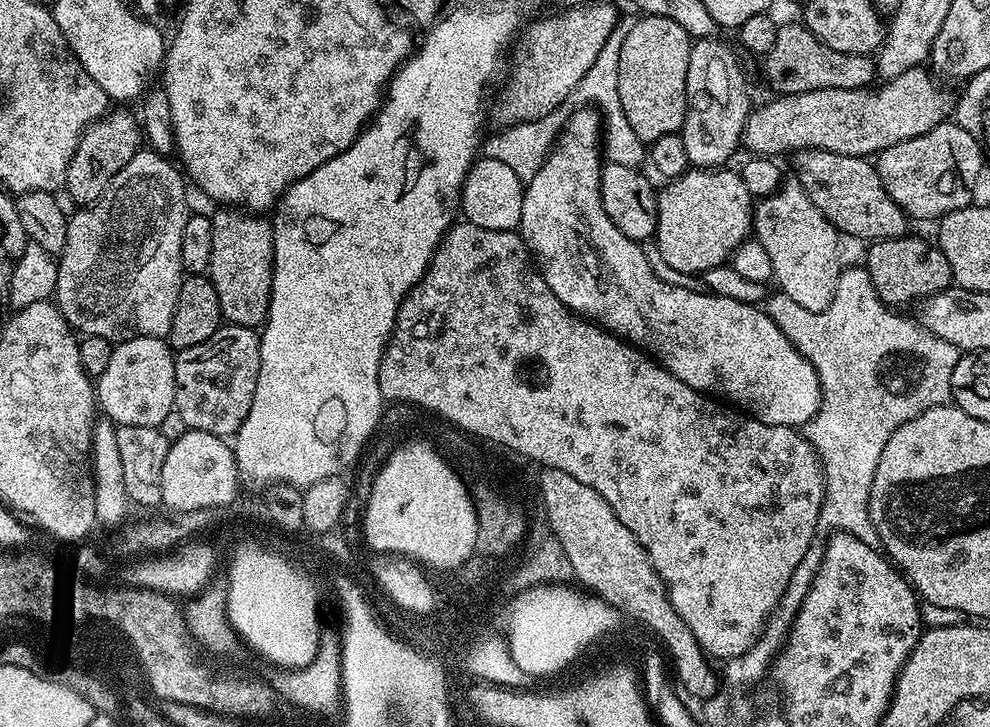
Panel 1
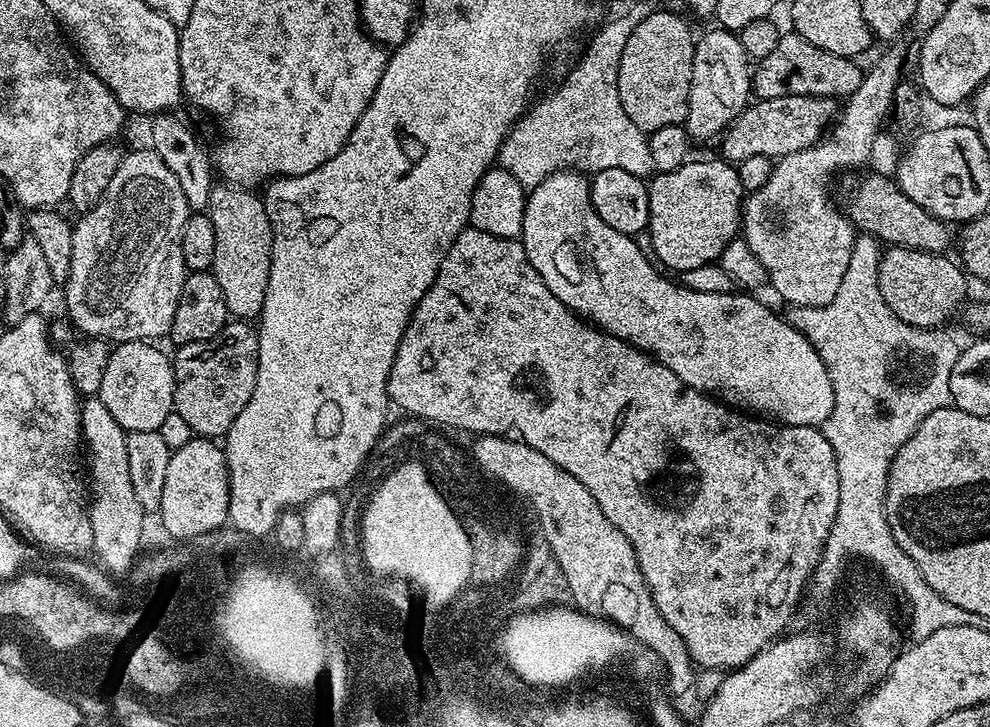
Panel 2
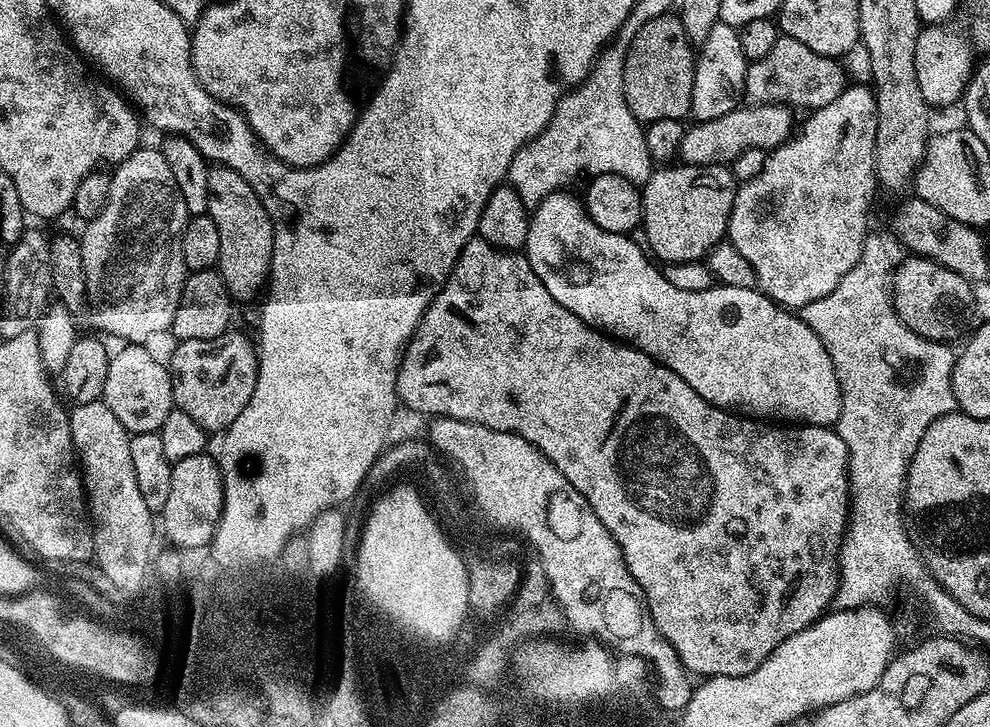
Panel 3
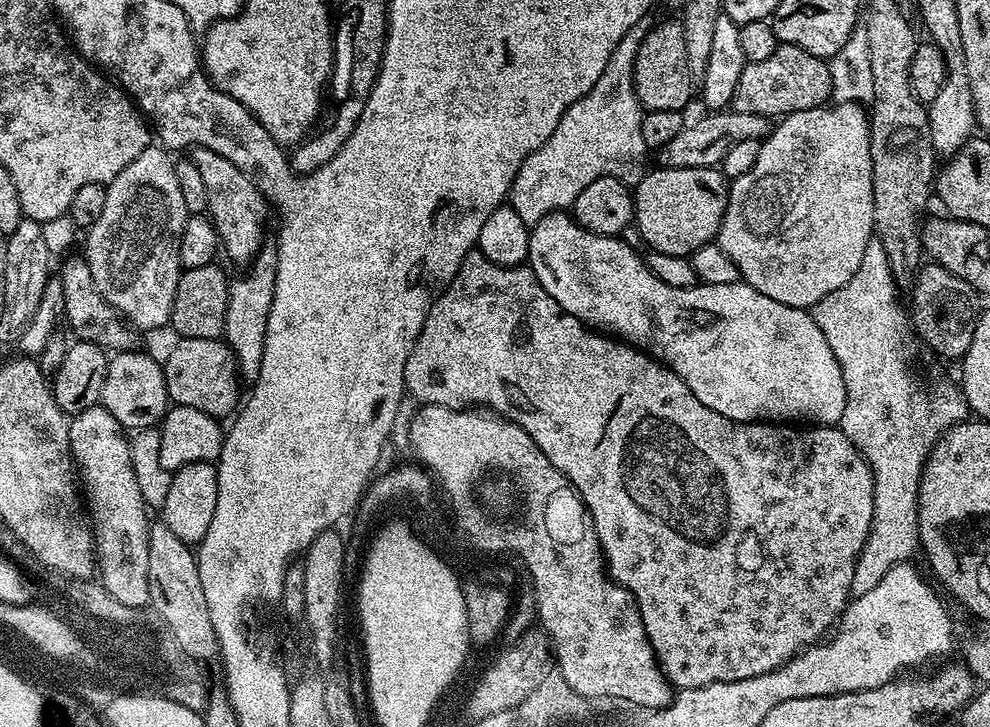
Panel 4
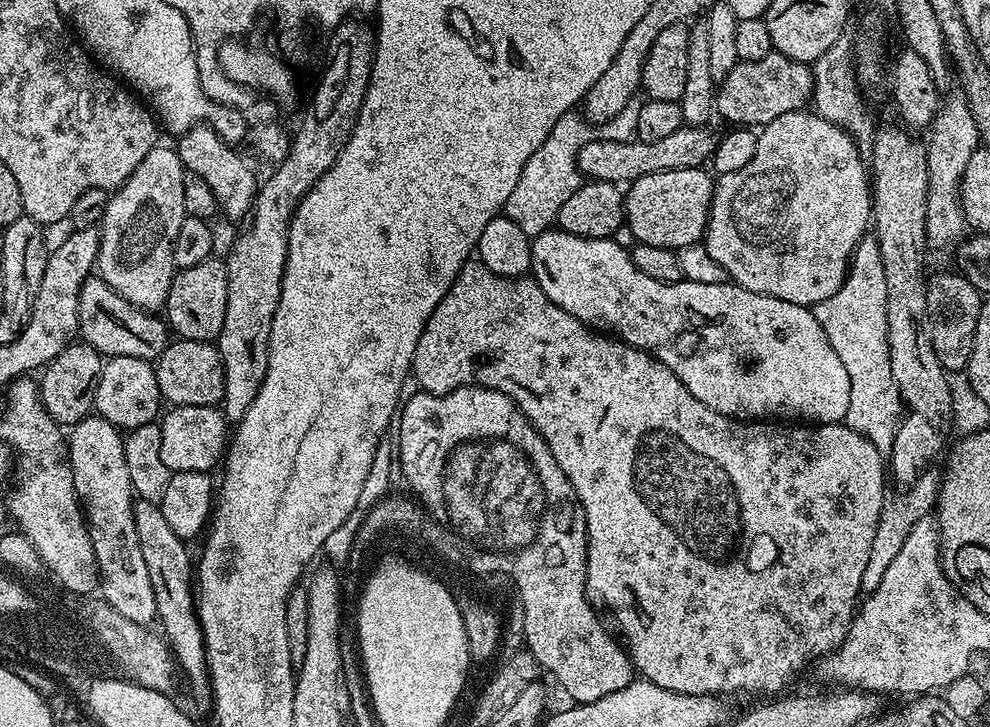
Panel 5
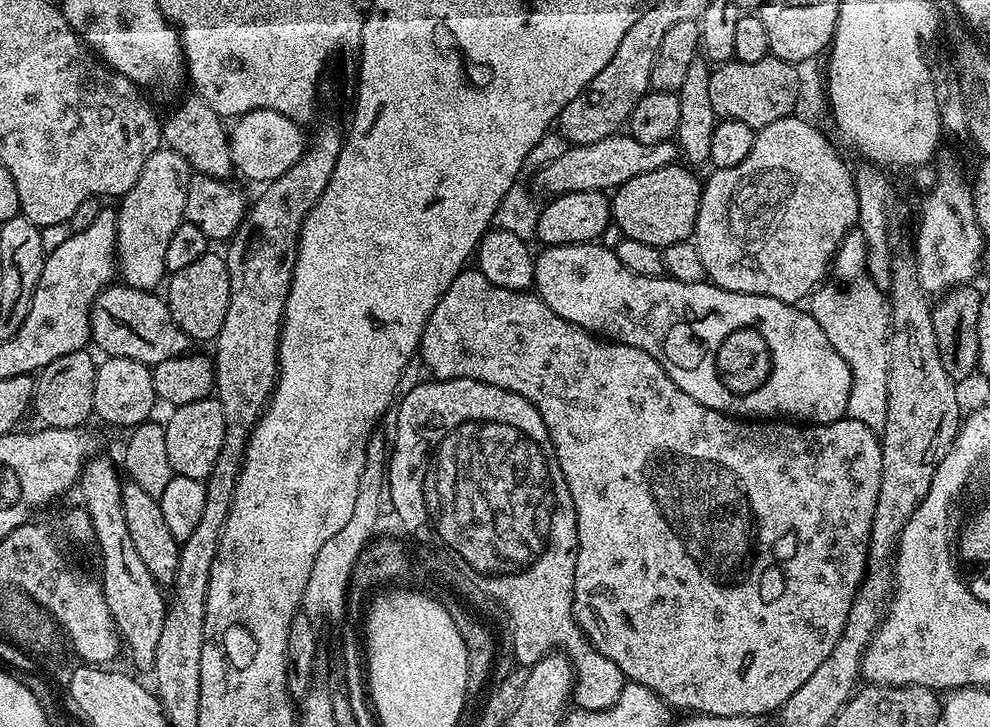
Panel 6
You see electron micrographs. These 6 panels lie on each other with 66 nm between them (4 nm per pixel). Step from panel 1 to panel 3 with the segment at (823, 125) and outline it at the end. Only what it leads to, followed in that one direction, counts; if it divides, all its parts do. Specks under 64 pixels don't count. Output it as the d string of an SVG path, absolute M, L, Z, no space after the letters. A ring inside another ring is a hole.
M745 103L739 108L730 110L730 114L722 114L722 118L693 123L693 128L691 125L682 138L679 159L686 164L728 166L734 158L738 158L738 154L742 154L742 150L777 148L778 145L785 144L788 137L793 135L792 116L794 116L793 109L787 104Z

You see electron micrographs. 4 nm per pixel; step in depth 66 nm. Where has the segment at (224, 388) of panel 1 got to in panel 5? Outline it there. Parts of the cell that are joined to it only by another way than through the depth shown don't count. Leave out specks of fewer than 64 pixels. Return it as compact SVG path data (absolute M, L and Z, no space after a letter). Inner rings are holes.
M173 339L155 361L158 390L172 406L216 406L224 399L224 367L219 347L207 340Z

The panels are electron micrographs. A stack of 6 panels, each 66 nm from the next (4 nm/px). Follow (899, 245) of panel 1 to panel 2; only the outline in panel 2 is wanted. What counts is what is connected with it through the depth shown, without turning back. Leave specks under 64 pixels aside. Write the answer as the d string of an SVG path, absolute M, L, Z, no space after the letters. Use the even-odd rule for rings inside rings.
M889 247L881 255L878 290L882 290L886 306L890 306L899 320L915 328L939 329L955 314L956 307L958 312L965 303L964 295L968 292L970 280L963 267L950 257L948 254L894 247Z

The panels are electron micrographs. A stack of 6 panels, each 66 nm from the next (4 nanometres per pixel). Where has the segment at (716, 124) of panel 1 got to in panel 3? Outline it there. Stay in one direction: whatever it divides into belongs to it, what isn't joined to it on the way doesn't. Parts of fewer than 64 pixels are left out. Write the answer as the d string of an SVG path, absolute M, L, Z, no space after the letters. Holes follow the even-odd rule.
M718 23L710 30L706 42L695 53L694 90L692 91L691 115L697 121L722 118L730 110L741 107L744 95L744 79L749 61L742 54L739 31L728 24Z

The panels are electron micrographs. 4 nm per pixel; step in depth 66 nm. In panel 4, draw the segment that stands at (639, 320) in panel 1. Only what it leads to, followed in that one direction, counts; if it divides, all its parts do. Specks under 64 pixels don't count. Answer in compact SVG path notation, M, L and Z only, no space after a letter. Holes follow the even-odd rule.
M564 210L546 214L546 218L542 218L536 224L531 225L530 250L528 251L526 264L527 267L532 269L532 273L536 275L538 282L542 282L542 290L546 290L546 294L550 294L550 298L554 298L554 302L558 302L558 306L562 306L562 310L574 314L574 318L581 320L585 326L603 330L605 333L631 344L632 347L640 349L641 352L648 353L653 360L665 364L671 372L678 374L678 378L682 378L682 382L686 382L686 386L690 386L694 398L698 398L698 402L702 402L702 406L710 406L710 410L718 410L718 414L722 414L726 418L737 420L743 424L800 421L812 426L834 426L842 418L842 411L845 410L846 394L848 393L845 389L845 380L842 378L842 370L830 350L830 342L826 342L822 330L818 330L811 311L786 306L782 302L774 302L774 298L766 298L766 294L754 290L750 285L743 282L727 284L726 286L714 286L713 284L698 282L693 288L666 286L666 282L661 282L659 278L654 278L654 274L650 274L645 257L643 255L639 256L624 241L624 238L599 236L593 232L587 232Z

